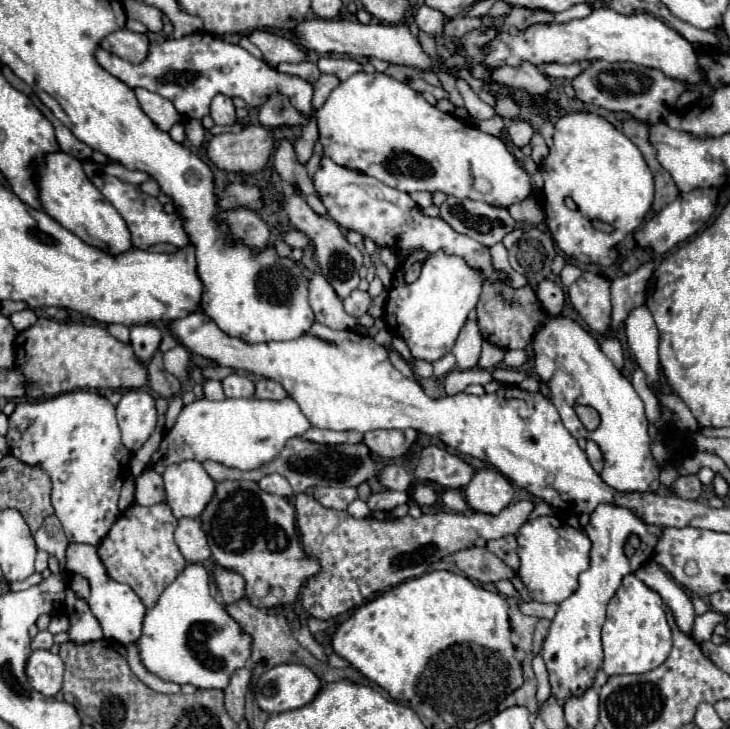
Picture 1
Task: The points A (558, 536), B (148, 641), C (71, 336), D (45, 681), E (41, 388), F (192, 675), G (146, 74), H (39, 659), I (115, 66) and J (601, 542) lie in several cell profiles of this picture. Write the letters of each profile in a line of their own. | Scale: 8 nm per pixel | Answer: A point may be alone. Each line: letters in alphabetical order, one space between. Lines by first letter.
A
B F
C E
D H
G I
J

